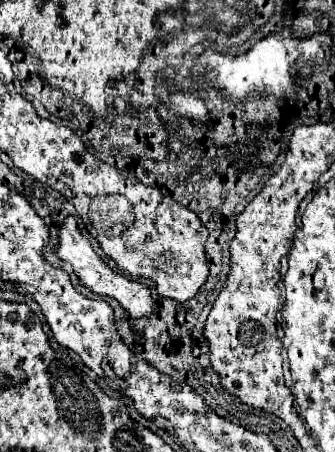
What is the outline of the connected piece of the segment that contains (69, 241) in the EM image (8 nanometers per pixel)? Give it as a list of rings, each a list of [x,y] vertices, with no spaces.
[[[68,215],[68,217],[62,221],[62,225],[60,225],[60,229],[58,229],[58,237],[60,237],[60,243],[58,243],[58,247],[54,249],[54,251],[56,251],[56,257],[58,257],[60,261],[66,261],[66,263],[72,265],[72,269],[74,269],[74,273],[76,273],[80,285],[88,287],[88,289],[90,289],[92,293],[96,293],[96,295],[116,299],[116,301],[122,305],[122,309],[126,309],[132,317],[150,317],[150,315],[152,315],[150,289],[148,289],[146,285],[138,283],[138,281],[126,279],[126,277],[118,275],[116,271],[112,271],[112,269],[94,253],[94,249],[90,247],[90,241],[80,233],[80,229],[78,229],[78,225],[76,225],[76,221],[74,221],[72,215]]]

